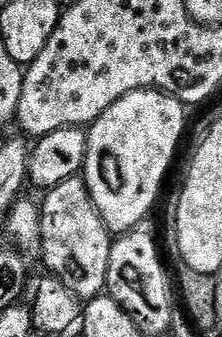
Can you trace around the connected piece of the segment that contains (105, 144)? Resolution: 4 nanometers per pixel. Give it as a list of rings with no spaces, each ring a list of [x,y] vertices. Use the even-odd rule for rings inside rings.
[[[160,89],[133,90],[116,100],[116,104],[112,104],[112,108],[108,108],[108,112],[100,115],[89,127],[84,167],[86,187],[111,235],[125,234],[133,226],[147,221],[146,213],[153,208],[162,190],[162,181],[174,162],[174,153],[182,142],[182,133],[186,130],[186,110],[180,99]]]

